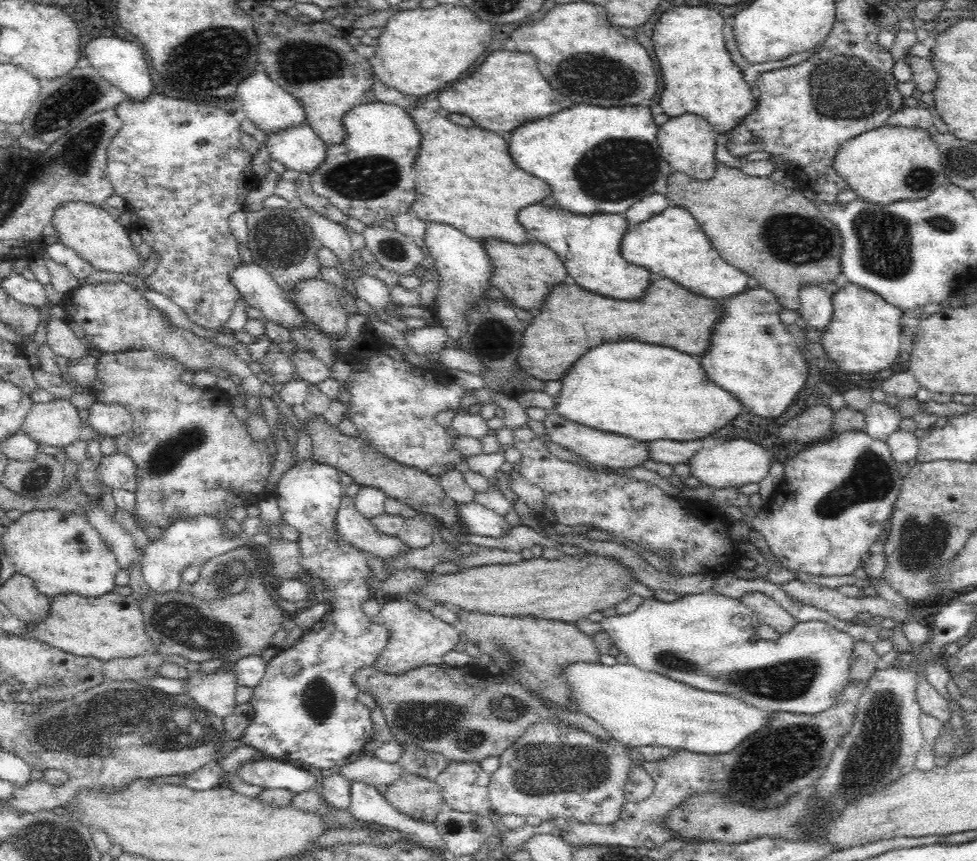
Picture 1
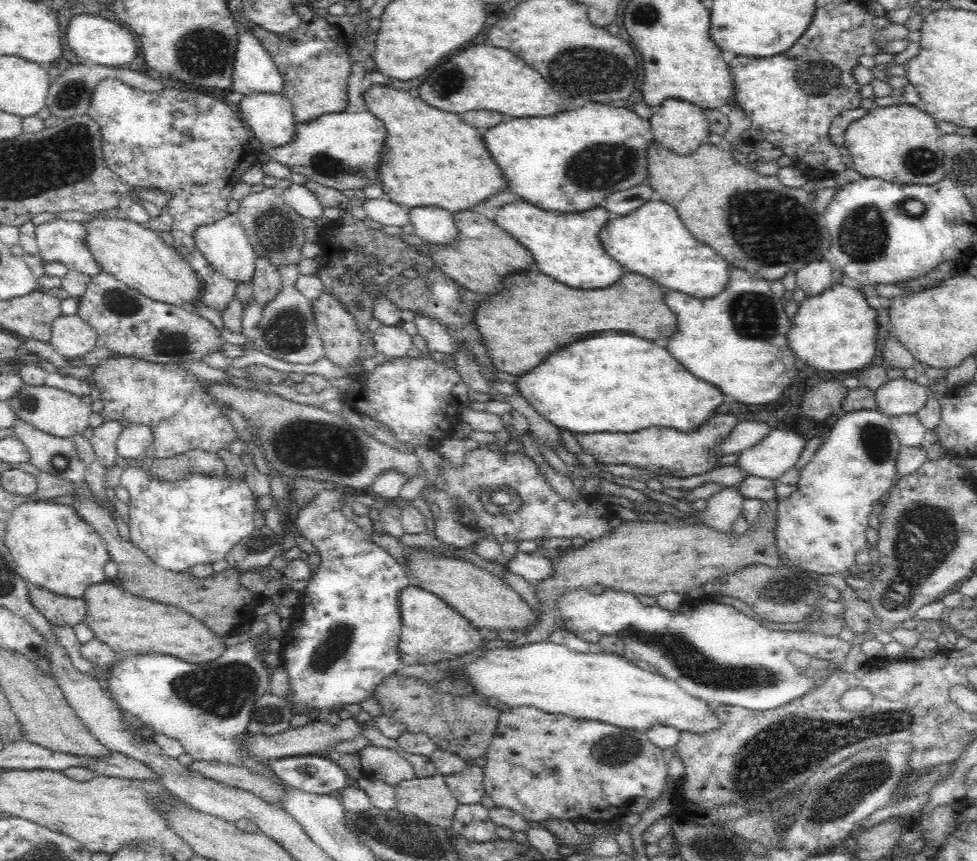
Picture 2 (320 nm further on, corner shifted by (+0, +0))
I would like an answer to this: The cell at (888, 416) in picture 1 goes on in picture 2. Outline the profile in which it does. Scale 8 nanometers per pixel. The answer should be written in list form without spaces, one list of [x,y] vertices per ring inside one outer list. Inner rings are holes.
[[[904,377],[888,379],[875,390],[877,409],[888,417],[917,413],[927,396],[926,386]]]

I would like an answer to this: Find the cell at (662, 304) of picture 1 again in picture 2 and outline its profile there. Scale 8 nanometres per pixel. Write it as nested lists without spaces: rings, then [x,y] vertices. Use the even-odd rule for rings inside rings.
[[[508,272],[500,278],[498,292],[482,295],[474,308],[475,328],[482,335],[494,368],[512,375],[522,375],[540,364],[540,360],[560,348],[588,336],[590,332],[622,330],[640,338],[668,338],[676,330],[676,316],[666,308],[666,289],[645,276],[624,272],[622,280],[610,288],[584,290],[566,288],[550,276],[532,272]]]

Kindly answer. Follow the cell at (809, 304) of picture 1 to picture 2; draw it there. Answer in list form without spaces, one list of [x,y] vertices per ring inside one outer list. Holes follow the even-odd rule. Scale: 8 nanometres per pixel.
[[[818,258],[796,271],[797,286],[807,296],[816,296],[833,286],[833,266],[830,258]]]

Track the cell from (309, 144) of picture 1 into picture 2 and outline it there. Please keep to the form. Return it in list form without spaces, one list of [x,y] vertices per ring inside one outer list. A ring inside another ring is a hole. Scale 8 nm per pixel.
[[[250,92],[236,98],[245,124],[254,134],[254,141],[260,148],[274,148],[288,144],[294,138],[295,116],[291,100],[282,92]]]

